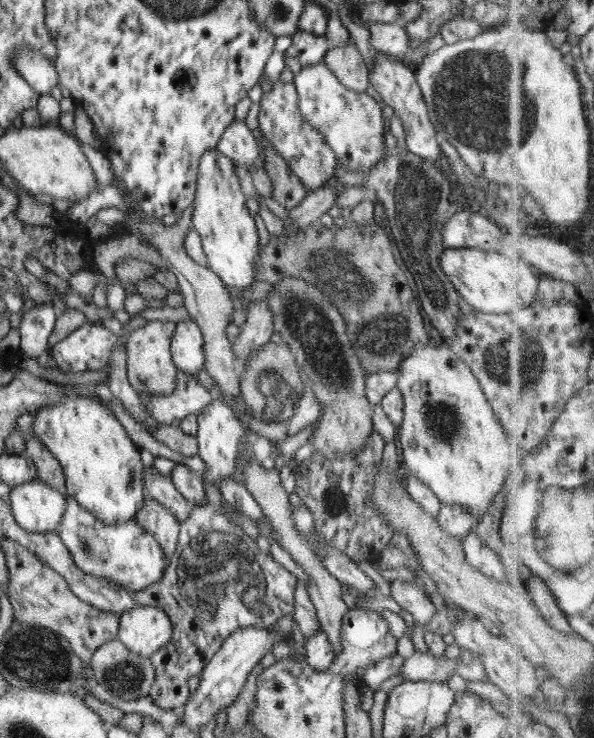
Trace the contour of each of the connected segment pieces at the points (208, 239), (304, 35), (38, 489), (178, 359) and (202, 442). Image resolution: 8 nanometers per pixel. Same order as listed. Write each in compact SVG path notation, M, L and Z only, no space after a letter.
M217 148L206 151L200 157L192 228L201 236L209 269L220 277L224 285L244 291L255 281L261 248L258 245L260 238L254 217L246 207L246 199L240 189L233 163L232 159L224 156Z
M298 30L291 35L291 38L292 43L285 54L296 58L302 67L319 63L330 49L324 35L316 36L308 31Z
M37 479L11 487L10 510L20 528L34 533L57 532L67 507L67 495Z
M193 321L178 322L171 339L170 353L174 366L183 374L197 376L204 369L204 339Z
M222 399L213 400L197 417L198 432L196 435L198 454L206 465L205 480L219 487L224 478L233 478L237 456L239 456L240 438L246 438L241 424L231 407Z

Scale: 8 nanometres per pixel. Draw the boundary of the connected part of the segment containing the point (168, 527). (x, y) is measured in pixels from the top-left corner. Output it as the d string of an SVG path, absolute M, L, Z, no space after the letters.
M146 500L143 503L144 506L142 505L134 519L157 538L164 549L166 566L168 566L177 547L180 522L157 500Z

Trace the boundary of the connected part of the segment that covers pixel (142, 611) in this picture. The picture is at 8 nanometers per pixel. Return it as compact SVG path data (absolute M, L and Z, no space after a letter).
M138 607L119 615L116 638L134 654L150 658L170 642L173 633L170 617L156 607Z

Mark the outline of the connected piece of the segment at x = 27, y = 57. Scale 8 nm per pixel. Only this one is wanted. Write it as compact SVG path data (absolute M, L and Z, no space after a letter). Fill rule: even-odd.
M21 53L17 57L17 67L23 80L41 95L49 94L59 84L56 70L37 53Z

